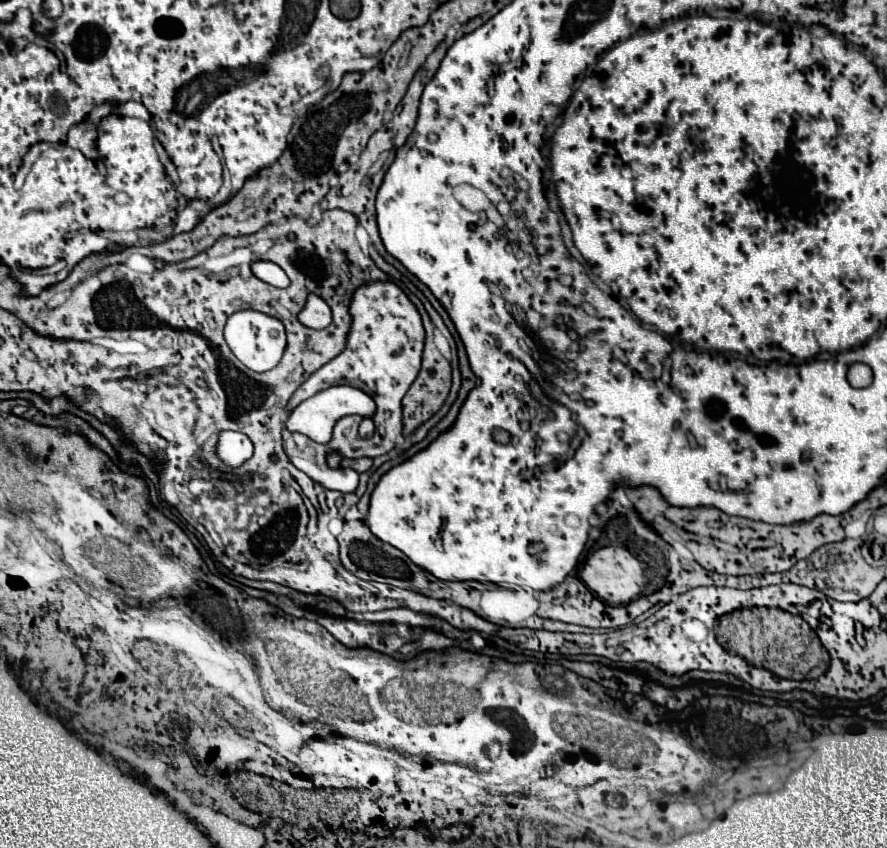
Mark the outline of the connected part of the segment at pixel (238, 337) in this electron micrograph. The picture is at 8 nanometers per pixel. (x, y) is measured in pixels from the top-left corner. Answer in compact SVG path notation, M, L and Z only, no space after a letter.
M237 310L229 316L225 324L225 340L231 352L251 370L263 372L273 368L279 362L279 356L285 350L285 326L277 318L263 314L259 310Z

